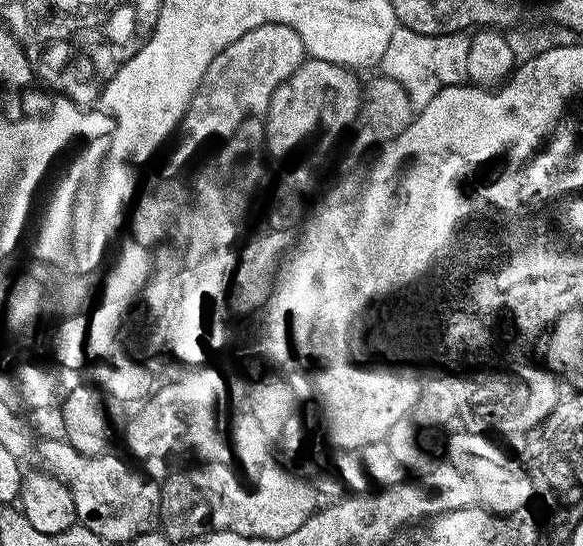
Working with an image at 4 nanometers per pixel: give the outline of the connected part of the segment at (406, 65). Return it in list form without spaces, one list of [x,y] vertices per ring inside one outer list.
[[[400,25],[389,40],[379,68],[384,77],[397,80],[405,88],[410,104],[418,112],[437,93],[447,87],[462,85],[468,79],[470,43],[471,37],[465,32],[425,34]]]

